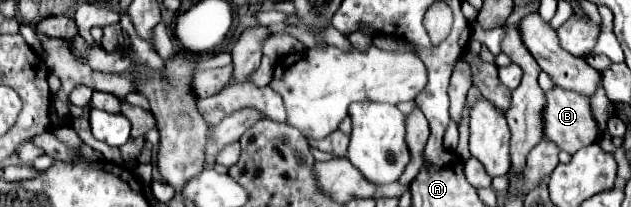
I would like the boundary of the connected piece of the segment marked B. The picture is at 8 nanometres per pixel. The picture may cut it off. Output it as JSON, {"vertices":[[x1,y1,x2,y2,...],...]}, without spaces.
{"vertices":[[555,85,551,91,545,91,545,99,547,101,545,101,545,107,541,113,541,117,543,117,543,139,553,141,559,149,567,151,569,155,573,155,581,147,587,147,587,145,597,141,599,125,595,121,593,111,591,111,589,97,583,97,581,93,561,89]]}

